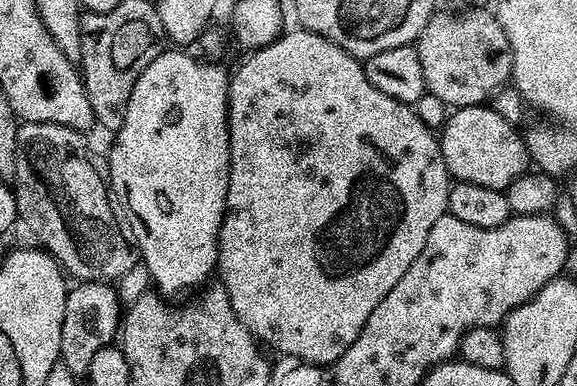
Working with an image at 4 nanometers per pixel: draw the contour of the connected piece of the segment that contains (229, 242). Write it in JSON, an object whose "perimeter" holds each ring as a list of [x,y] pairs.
{"perimeter":[[[303,29],[285,30],[265,47],[255,48],[240,68],[231,72],[228,81],[228,132],[230,133],[230,177],[228,178],[228,204],[224,207],[224,220],[220,226],[218,244],[218,279],[223,283],[234,305],[234,313],[242,325],[255,335],[261,344],[273,347],[281,356],[300,358],[302,362],[332,365],[362,333],[362,325],[370,321],[370,313],[378,301],[398,285],[402,273],[414,265],[414,257],[422,253],[434,221],[446,214],[450,176],[437,132],[417,117],[415,106],[386,97],[382,89],[370,85],[364,64],[346,49],[334,45],[326,37]]]}

